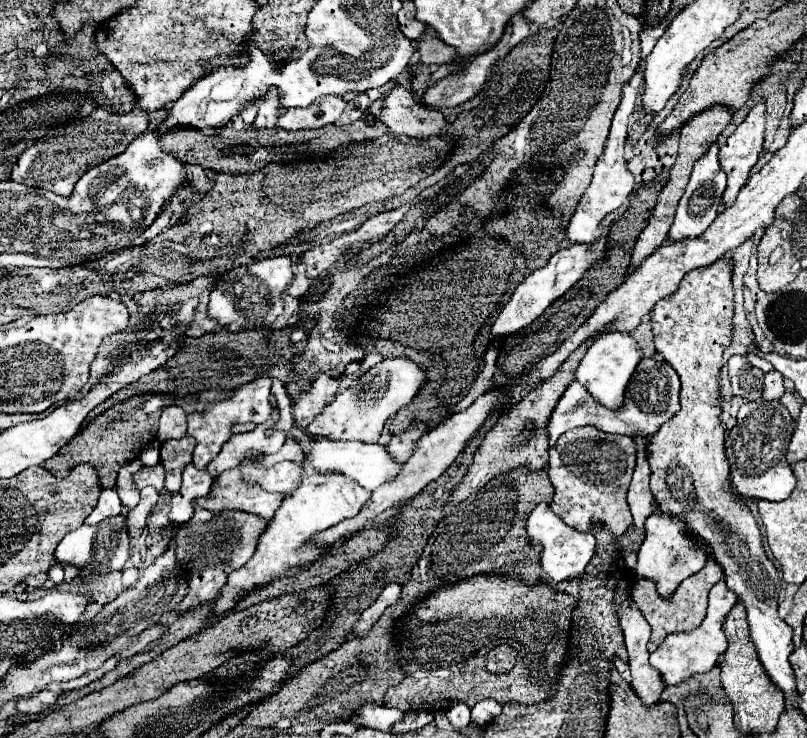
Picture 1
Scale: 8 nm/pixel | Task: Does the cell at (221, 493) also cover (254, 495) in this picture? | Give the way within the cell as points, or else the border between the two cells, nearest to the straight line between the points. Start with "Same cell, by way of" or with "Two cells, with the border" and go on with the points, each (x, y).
Same cell, by way of (240, 498)

